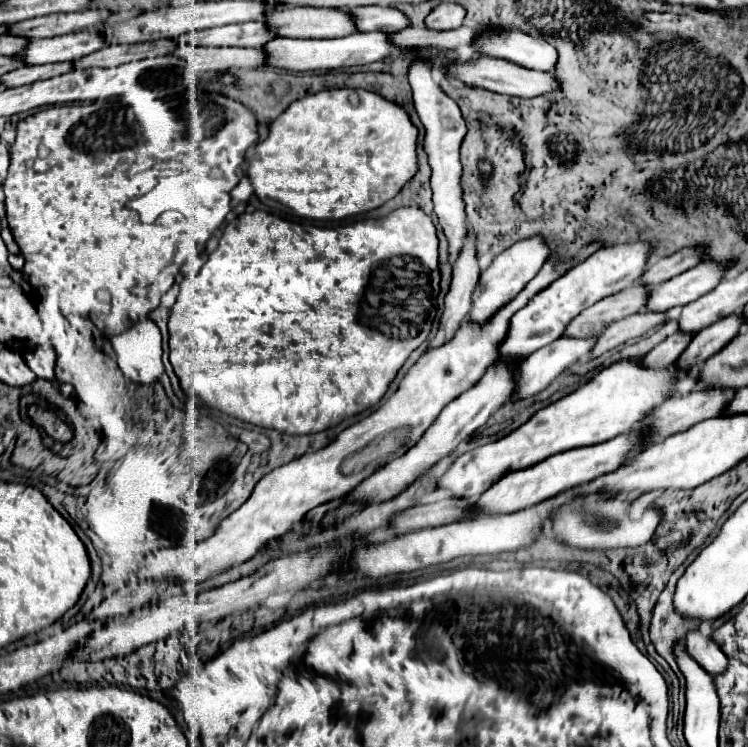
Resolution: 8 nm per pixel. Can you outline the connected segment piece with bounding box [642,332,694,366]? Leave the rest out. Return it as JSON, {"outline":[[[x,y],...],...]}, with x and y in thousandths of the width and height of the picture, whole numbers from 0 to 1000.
{"outline":[[[901,444],[888,458],[882,458],[874,469],[869,469],[861,477],[858,487],[864,487],[864,490],[890,490],[890,487],[904,485],[912,477],[912,471],[917,469],[917,463],[922,461],[925,450],[928,447],[922,447],[922,444]]]}

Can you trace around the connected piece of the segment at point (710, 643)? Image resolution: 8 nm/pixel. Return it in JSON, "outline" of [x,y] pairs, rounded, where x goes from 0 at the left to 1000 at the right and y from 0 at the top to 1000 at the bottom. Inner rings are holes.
{"outline":[[[922,846],[914,862],[925,884],[930,884],[952,908],[957,908],[960,902],[965,902],[965,897],[971,897],[973,881],[965,876],[965,870],[952,854],[939,851],[933,846]]]}

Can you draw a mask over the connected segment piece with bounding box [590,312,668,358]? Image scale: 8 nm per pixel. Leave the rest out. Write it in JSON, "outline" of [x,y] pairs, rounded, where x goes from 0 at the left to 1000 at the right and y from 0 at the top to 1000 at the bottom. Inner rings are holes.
{"outline":[[[853,418],[845,423],[837,423],[826,431],[818,431],[805,450],[799,452],[799,458],[794,461],[794,469],[789,471],[789,479],[797,479],[818,466],[826,466],[829,461],[840,458],[840,455],[850,455],[858,452],[864,444],[869,444],[872,439],[888,434],[893,428],[893,418]]]}

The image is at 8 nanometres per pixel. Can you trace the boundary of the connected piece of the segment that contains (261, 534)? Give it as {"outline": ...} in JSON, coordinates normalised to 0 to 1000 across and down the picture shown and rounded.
{"outline":[[[794,321],[794,324],[786,324],[783,329],[778,329],[778,335],[773,335],[767,343],[757,343],[757,345],[735,343],[727,351],[727,356],[722,359],[722,364],[695,388],[695,394],[684,404],[671,410],[663,420],[658,420],[647,434],[639,434],[628,423],[623,423],[618,428],[612,444],[607,447],[607,452],[602,458],[564,474],[561,482],[543,498],[532,522],[503,552],[497,552],[487,562],[471,568],[468,570],[471,576],[463,573],[460,578],[455,578],[449,584],[449,589],[441,592],[436,600],[417,605],[417,608],[406,608],[406,610],[364,629],[361,635],[356,635],[342,648],[332,672],[326,672],[316,685],[310,685],[302,696],[294,699],[286,718],[281,718],[278,723],[265,726],[265,728],[219,734],[219,736],[203,742],[203,747],[198,747],[195,755],[190,758],[190,763],[184,766],[184,774],[203,774],[203,776],[211,776],[211,774],[235,776],[238,774],[238,776],[267,782],[267,779],[305,763],[313,755],[324,755],[324,752],[334,750],[356,726],[388,712],[398,701],[398,696],[404,691],[409,691],[417,680],[444,672],[449,667],[457,667],[457,661],[465,661],[471,656],[471,637],[455,635],[455,618],[463,610],[492,597],[503,581],[516,581],[527,573],[535,573],[535,570],[548,573],[548,584],[551,584],[548,594],[553,597],[567,584],[567,578],[583,565],[583,557],[591,552],[591,546],[599,544],[607,533],[612,533],[612,527],[618,527],[628,517],[634,517],[639,511],[639,506],[644,506],[650,490],[655,490],[655,485],[660,485],[666,479],[668,463],[671,463],[671,458],[679,447],[679,439],[682,439],[682,426],[695,412],[701,412],[722,388],[733,386],[741,375],[746,375],[759,361],[765,361],[765,356],[773,356],[775,351],[781,351],[789,340],[794,340],[805,329],[807,329],[807,324]]]}

